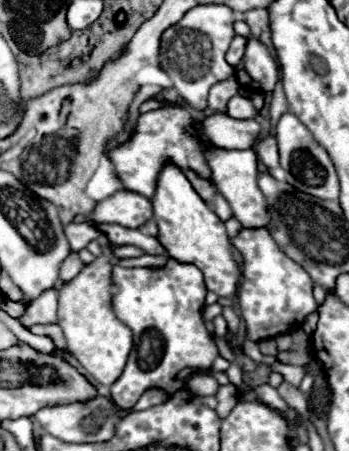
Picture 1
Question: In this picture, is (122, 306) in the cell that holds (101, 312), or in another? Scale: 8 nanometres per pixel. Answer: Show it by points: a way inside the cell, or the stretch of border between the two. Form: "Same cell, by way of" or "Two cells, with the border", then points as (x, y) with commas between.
Two cells, with the border (109, 388), (123, 373), (134, 344), (131, 329), (125, 326), (113, 312), (111, 302), (112, 266)

